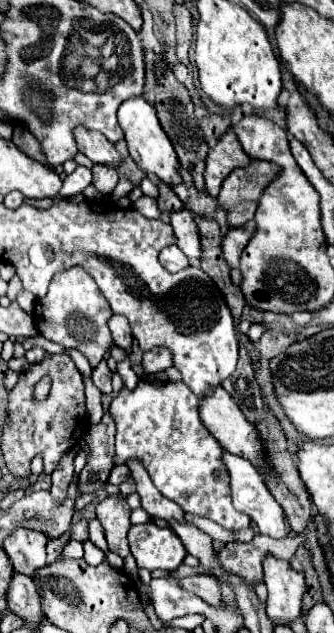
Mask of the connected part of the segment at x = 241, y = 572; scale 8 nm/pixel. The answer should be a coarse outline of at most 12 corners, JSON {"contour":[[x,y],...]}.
{"contour":[[255,536],[225,544],[217,562],[255,590],[263,582],[263,560],[289,560],[305,542]]}

